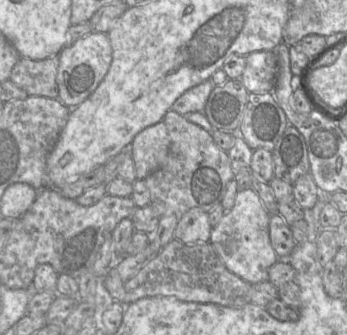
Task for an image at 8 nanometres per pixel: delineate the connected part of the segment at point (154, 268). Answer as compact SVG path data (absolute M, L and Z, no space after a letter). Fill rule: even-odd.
M174 238L131 279L124 281L111 267L102 280L110 296L123 305L156 296L227 307L239 307L251 302L251 284L225 267L210 242L186 244Z

